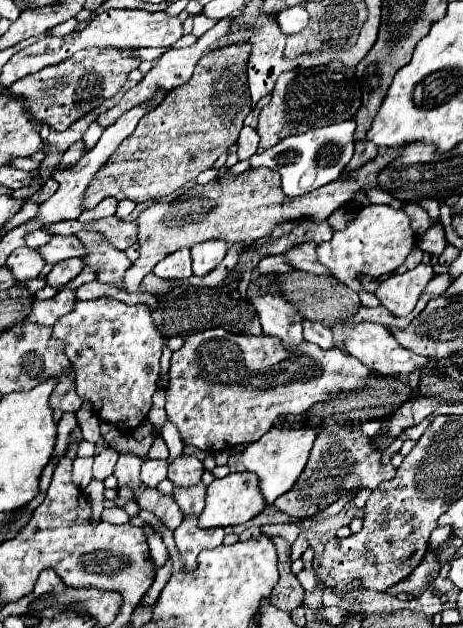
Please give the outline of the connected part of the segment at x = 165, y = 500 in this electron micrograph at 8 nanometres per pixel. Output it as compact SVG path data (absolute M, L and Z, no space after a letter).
M147 488L137 504L140 508L154 513L170 530L174 531L183 521L182 512L172 495L162 495L156 488Z

